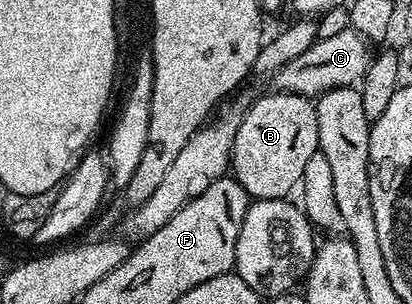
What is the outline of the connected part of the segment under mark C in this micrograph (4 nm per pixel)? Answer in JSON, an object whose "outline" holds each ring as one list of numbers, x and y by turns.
{"outline":[[350,28,333,36,319,38,306,52,301,52,301,56,297,56,295,60,289,60,285,68,273,75,274,89,285,94,301,94,305,98,315,100,331,89,354,87,362,83,371,63,373,54,367,49,367,39]]}

